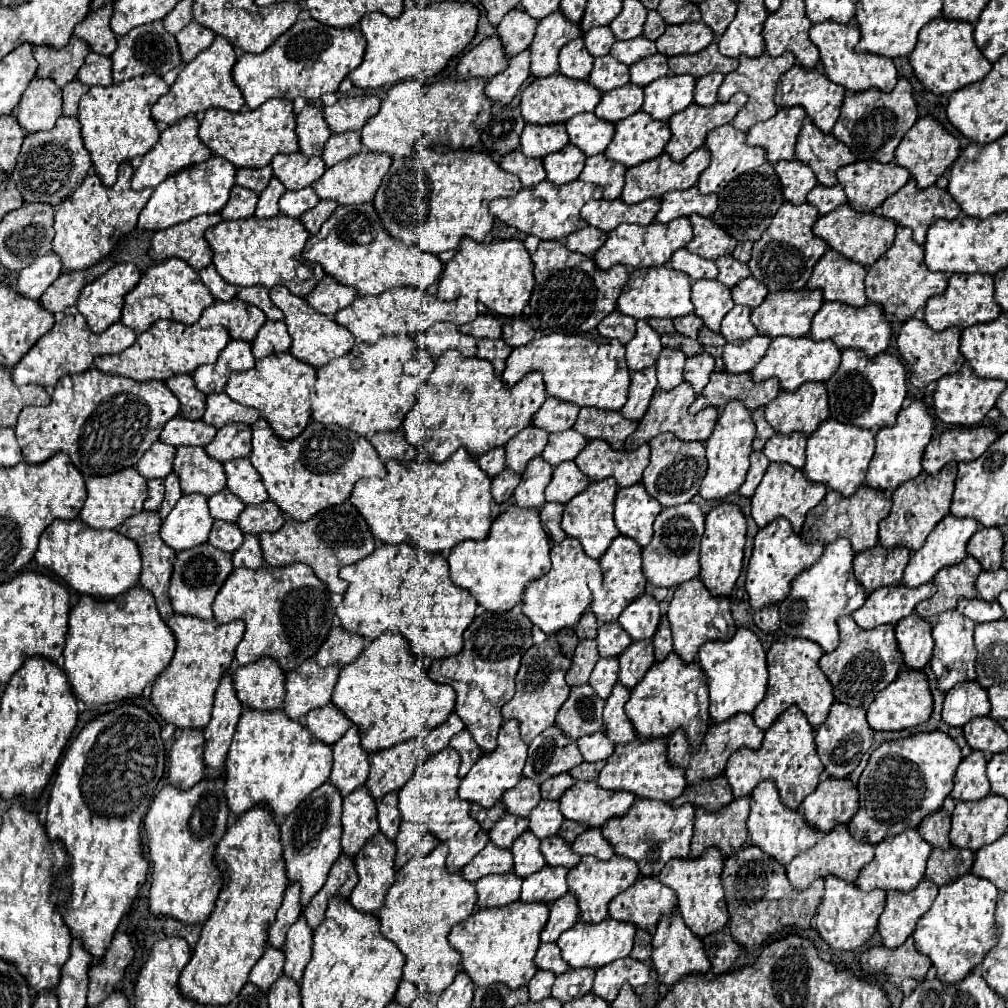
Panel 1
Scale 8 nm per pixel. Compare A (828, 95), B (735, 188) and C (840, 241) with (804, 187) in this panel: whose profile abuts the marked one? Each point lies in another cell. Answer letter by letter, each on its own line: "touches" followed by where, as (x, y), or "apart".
A: apart
B: touches (780, 182)
C: apart

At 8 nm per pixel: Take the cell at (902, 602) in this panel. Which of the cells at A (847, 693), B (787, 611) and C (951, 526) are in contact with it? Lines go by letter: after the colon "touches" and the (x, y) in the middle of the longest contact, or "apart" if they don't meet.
A: touches (869, 628)
B: touches (859, 607)
C: touches (917, 586)

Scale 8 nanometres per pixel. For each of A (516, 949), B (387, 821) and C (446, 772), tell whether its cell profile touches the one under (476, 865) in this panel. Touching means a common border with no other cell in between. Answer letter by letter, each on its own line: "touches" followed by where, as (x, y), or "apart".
A: apart
B: apart
C: touches (474, 855)

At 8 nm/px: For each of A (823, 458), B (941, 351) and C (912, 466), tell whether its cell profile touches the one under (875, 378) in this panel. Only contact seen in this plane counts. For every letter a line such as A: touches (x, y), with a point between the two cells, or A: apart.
A: touches (853, 424)
B: touches (904, 366)
C: touches (891, 424)

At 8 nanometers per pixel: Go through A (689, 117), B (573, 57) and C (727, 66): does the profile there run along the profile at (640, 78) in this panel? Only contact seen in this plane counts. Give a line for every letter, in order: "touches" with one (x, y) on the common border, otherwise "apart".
A: apart
B: apart
C: touches (668, 65)

